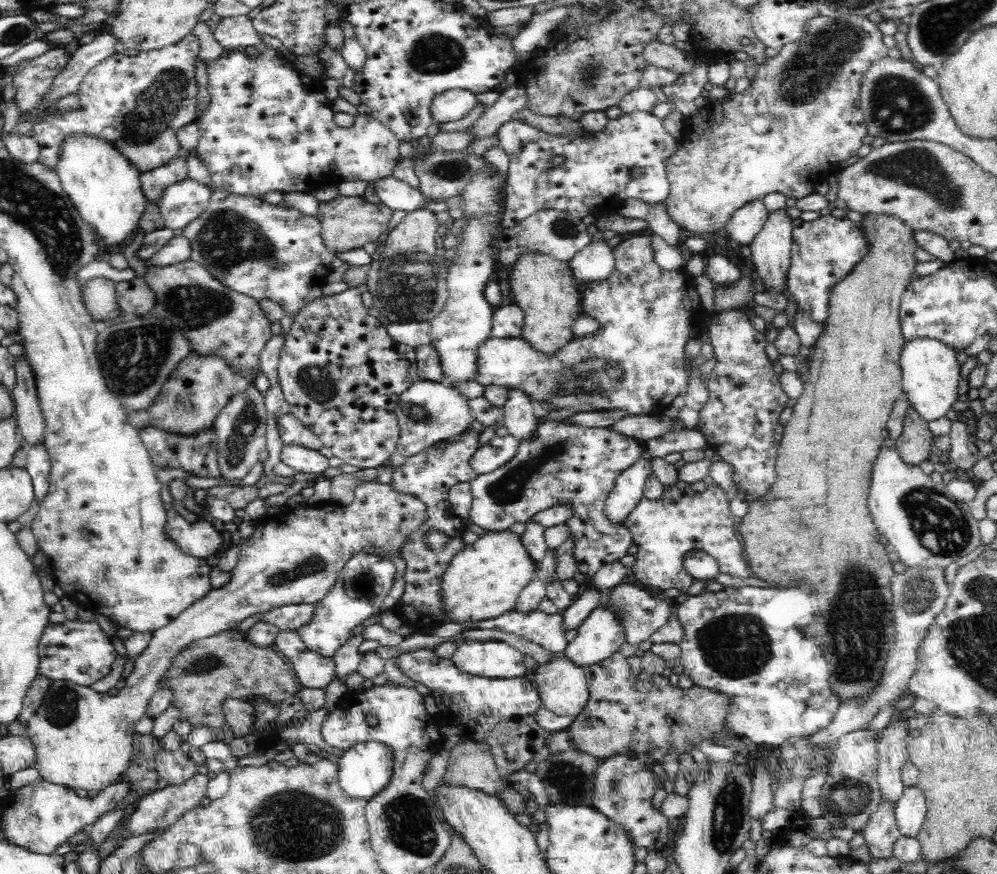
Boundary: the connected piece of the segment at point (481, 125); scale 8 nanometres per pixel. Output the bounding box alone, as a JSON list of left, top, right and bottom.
[468,86,529,140]

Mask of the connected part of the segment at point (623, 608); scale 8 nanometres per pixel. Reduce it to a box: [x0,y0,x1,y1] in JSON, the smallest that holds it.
[605,584,672,646]

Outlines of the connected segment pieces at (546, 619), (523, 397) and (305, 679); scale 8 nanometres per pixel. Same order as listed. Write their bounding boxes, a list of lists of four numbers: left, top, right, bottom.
[[458,610,568,652],[501,390,538,442],[273,631,335,690]]

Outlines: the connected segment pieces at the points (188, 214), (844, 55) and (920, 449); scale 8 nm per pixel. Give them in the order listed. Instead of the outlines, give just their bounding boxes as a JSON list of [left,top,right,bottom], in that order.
[[158,177,212,230],[665,11,894,235],[896,406,934,466]]

